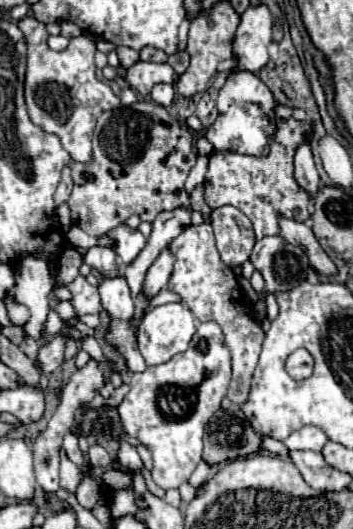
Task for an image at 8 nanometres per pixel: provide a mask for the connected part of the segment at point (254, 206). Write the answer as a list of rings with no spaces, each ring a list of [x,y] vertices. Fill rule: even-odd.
[[[278,106],[276,112],[276,136],[270,146],[270,156],[238,156],[232,152],[212,152],[210,166],[204,182],[204,200],[210,208],[220,208],[230,204],[244,212],[256,232],[256,240],[264,236],[278,234],[278,214],[292,218],[296,222],[304,222],[310,218],[310,200],[306,200],[306,192],[298,188],[292,168],[294,168],[294,152],[312,132],[310,120],[292,118],[292,110],[288,106]]]

